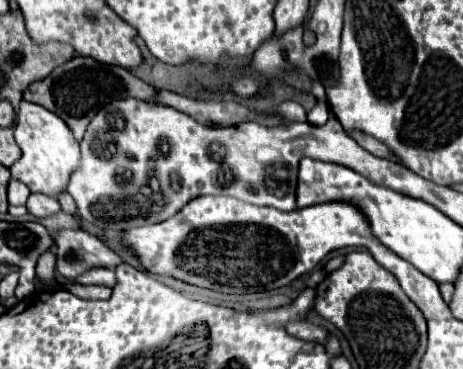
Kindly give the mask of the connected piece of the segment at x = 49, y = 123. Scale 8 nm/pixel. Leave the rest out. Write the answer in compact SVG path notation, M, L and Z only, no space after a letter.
M22 101L16 113L14 141L18 143L22 157L10 167L12 177L26 183L34 193L58 197L58 193L66 189L70 171L74 171L74 167L80 163L80 147L68 125L52 111L46 111L42 105Z

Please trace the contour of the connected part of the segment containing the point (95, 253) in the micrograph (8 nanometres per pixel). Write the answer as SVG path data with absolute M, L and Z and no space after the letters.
M58 229L56 243L56 271L66 279L76 279L90 267L116 267L120 257L108 249L98 237L82 229Z

